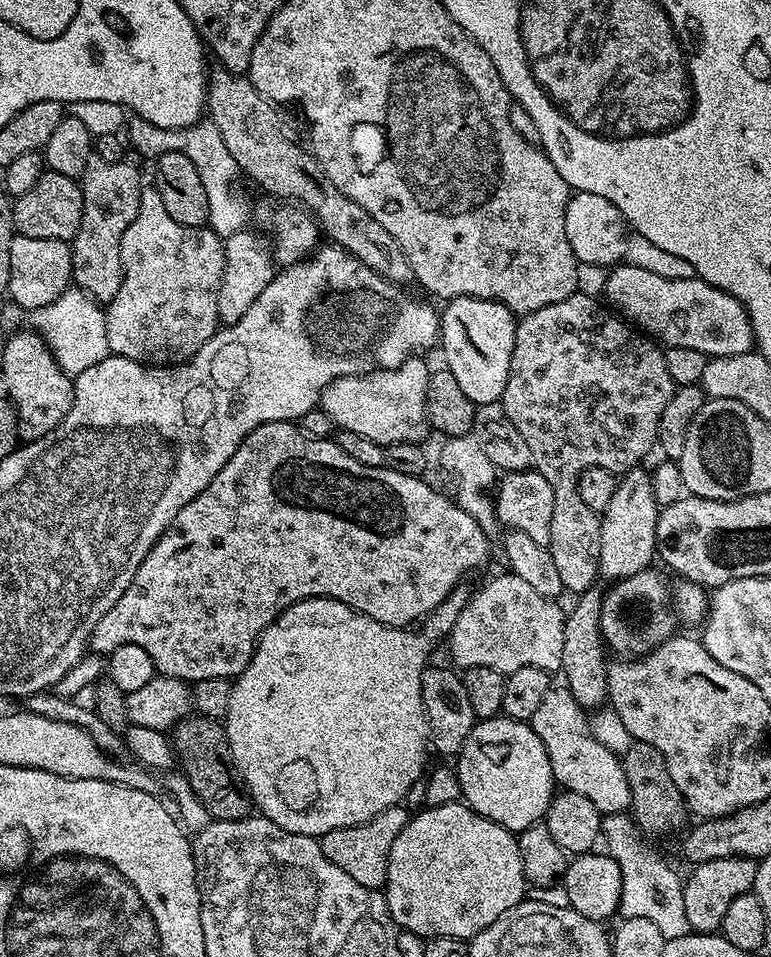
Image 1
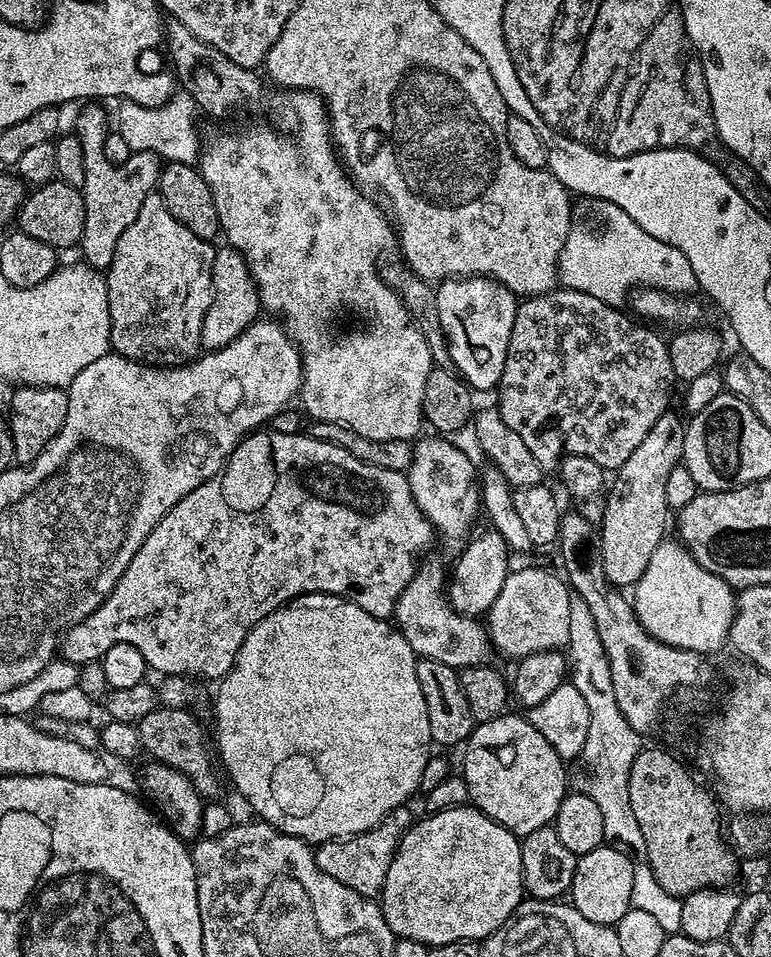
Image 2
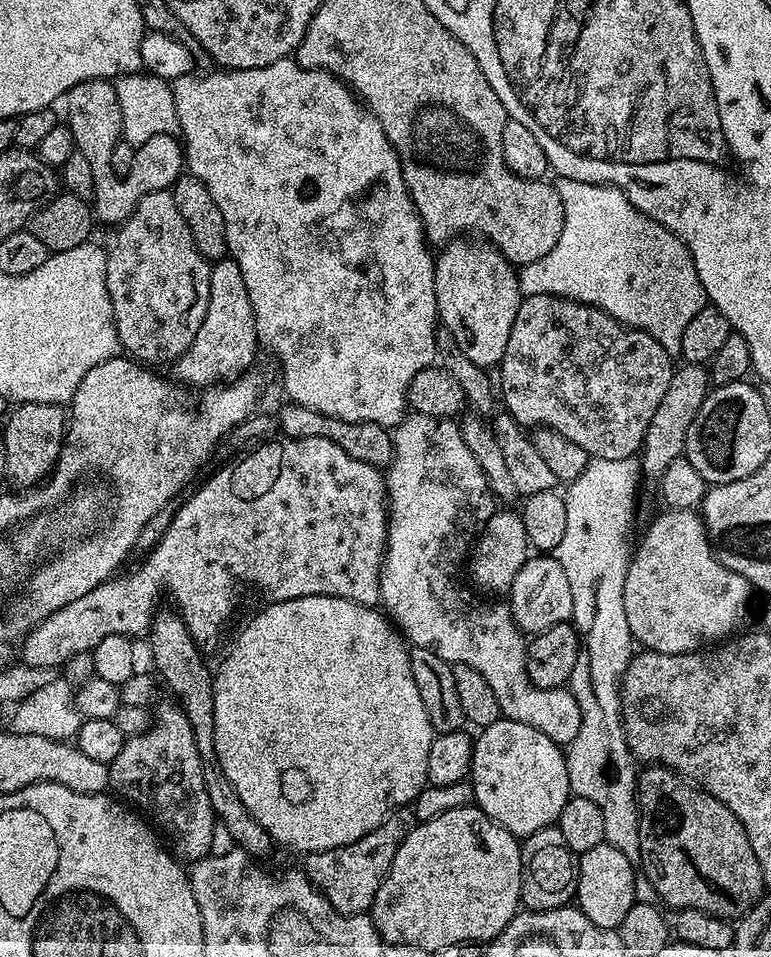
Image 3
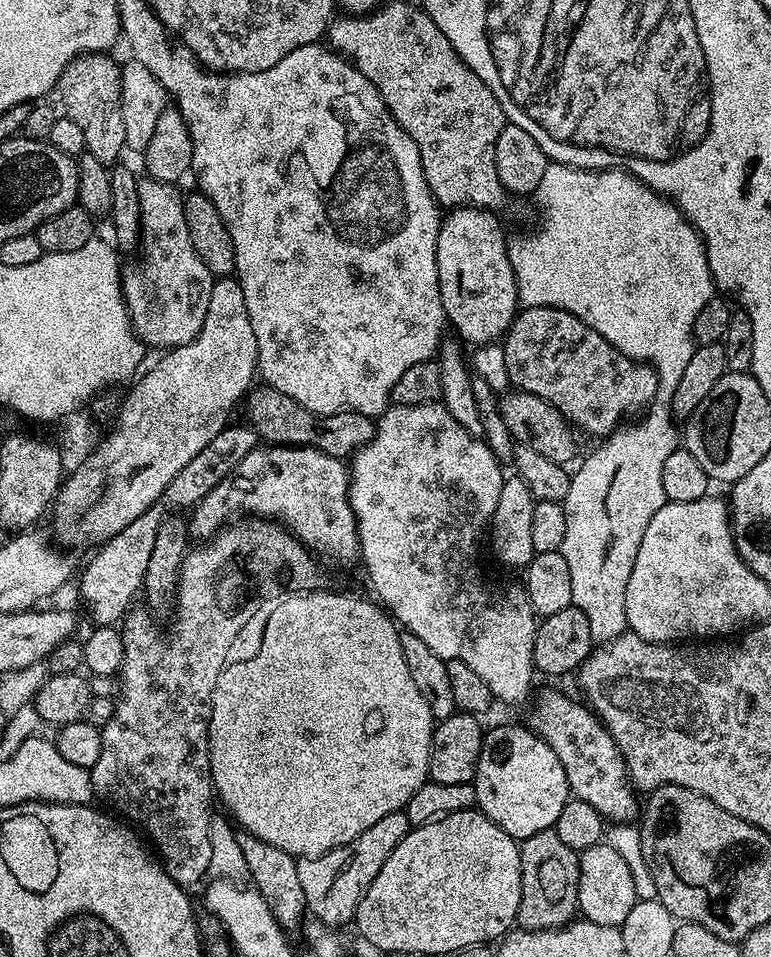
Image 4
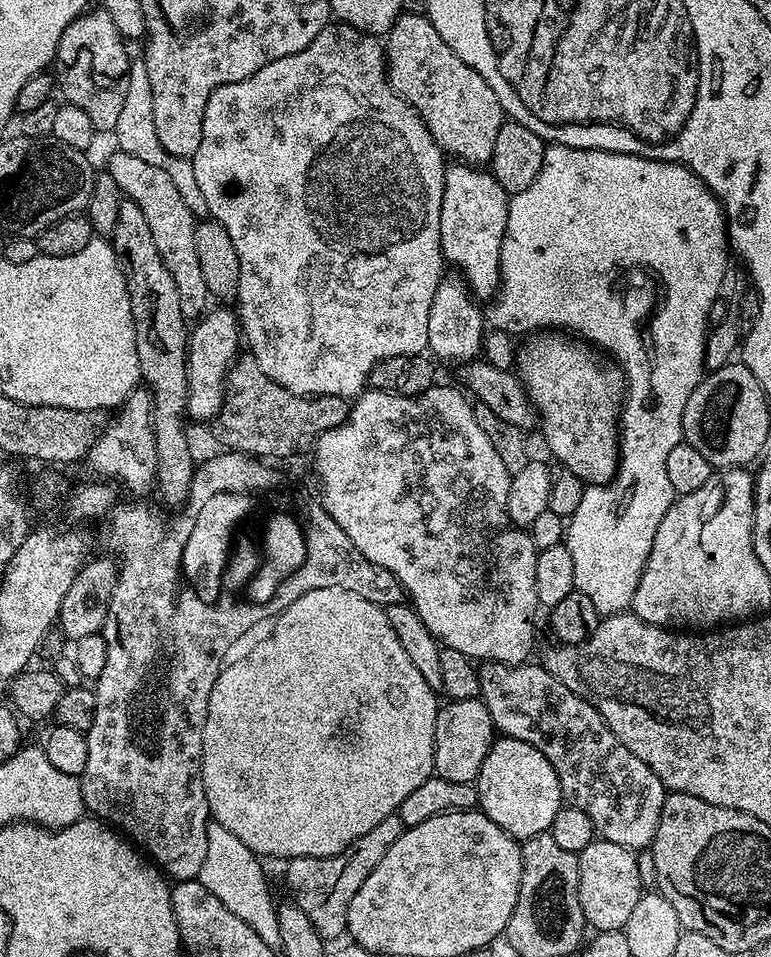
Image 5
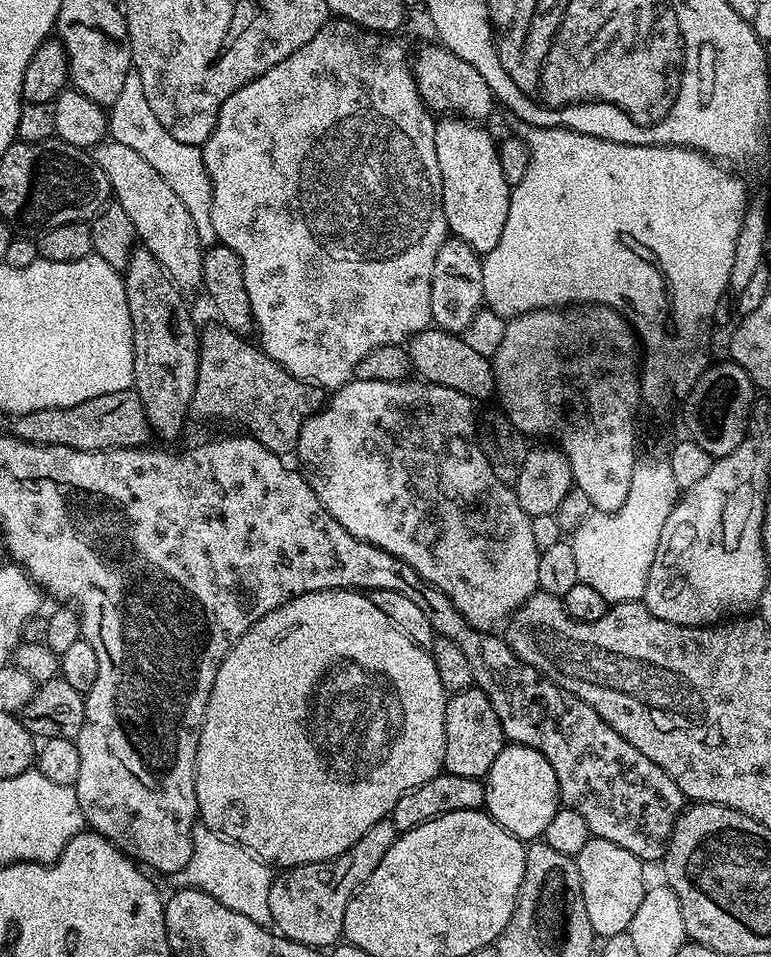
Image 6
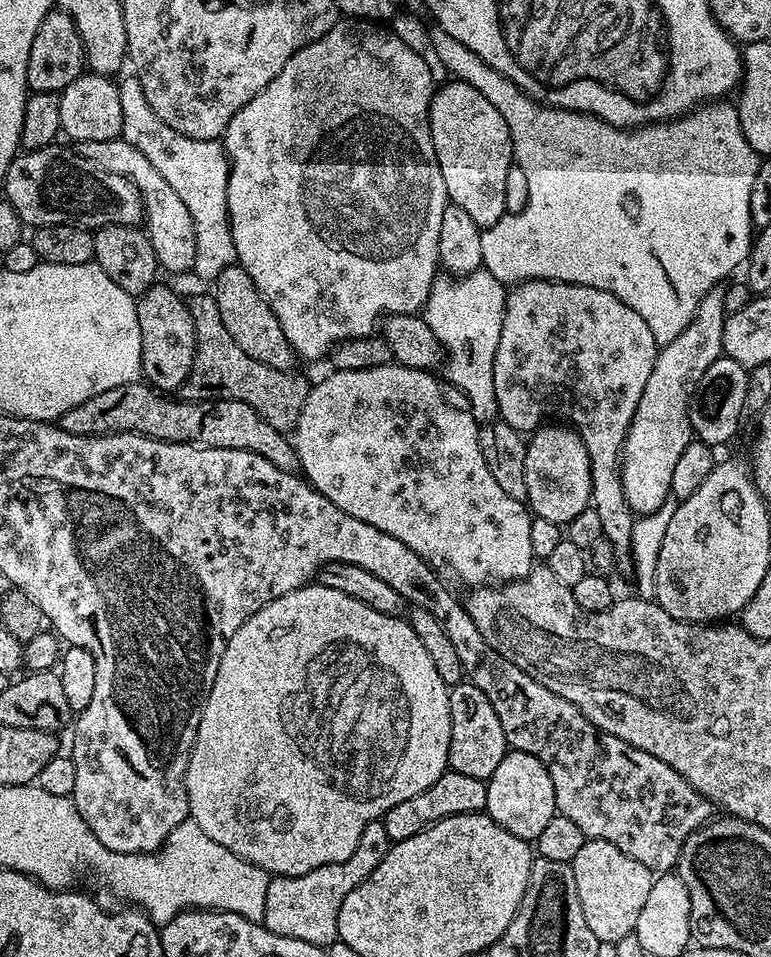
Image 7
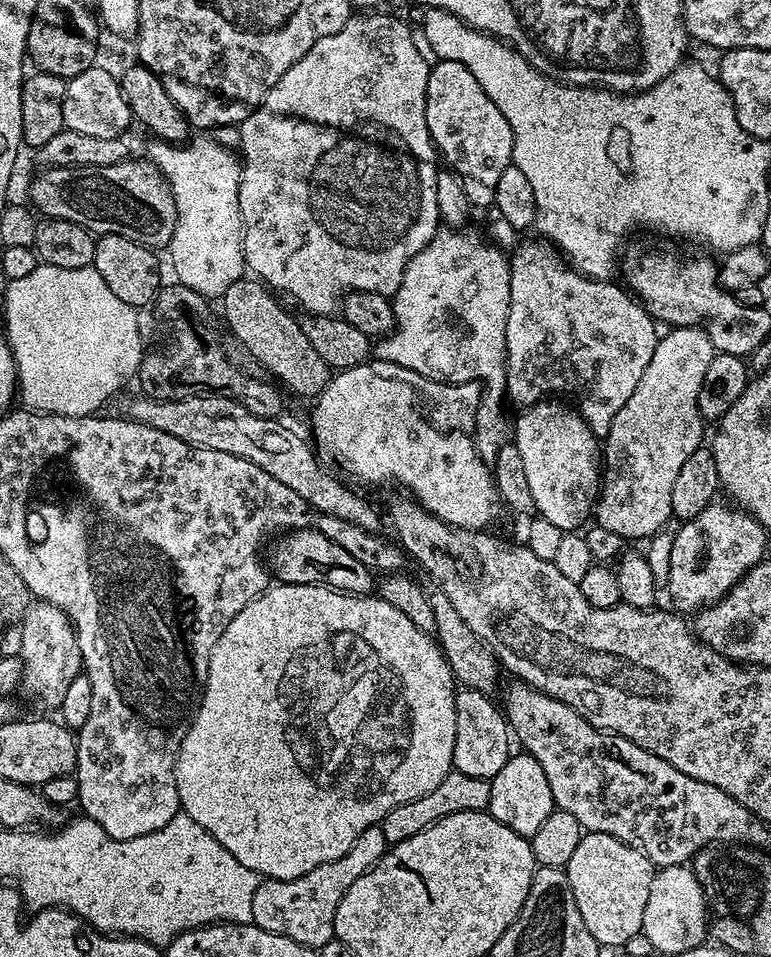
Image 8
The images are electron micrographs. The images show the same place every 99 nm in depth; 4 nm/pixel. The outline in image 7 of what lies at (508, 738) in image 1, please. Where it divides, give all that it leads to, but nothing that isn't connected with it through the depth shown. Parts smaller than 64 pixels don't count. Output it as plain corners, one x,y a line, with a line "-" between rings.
510,750
502,758
502,762
498,762
498,770
494,770
494,774
486,783
488,785
486,815
494,822
498,822
498,826
502,826
507,832
518,838
529,842
536,841
538,834
542,834
542,830
550,823
550,818
554,818
558,814
554,798
554,782
550,782
550,774
546,770
546,766
542,766
542,762
538,762
538,758
534,758
534,754

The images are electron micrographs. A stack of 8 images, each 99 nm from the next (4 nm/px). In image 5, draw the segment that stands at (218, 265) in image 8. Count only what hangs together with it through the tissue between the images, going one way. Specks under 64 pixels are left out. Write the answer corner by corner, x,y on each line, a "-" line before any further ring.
136,58
128,66
128,85
126,86
126,99
122,105
122,115
118,118
118,126
114,129
114,137
118,143
119,151
134,154
134,158
143,158
154,166
166,170
178,190
182,194
182,202
190,206
192,215
197,218
208,216
206,198
198,181
194,178
194,166
191,159
180,154
173,154
162,150
162,142
158,142
158,134
154,134
154,114
152,113
152,99
150,98
150,82
146,78
146,66
143,59

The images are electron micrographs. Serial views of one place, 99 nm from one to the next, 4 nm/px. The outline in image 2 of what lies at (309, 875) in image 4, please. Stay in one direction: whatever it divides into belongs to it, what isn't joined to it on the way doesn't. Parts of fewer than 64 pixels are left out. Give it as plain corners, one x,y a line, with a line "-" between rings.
408,806
395,808
369,832
346,836
342,840
327,840
324,844
315,845
318,866
326,874
330,874
330,878
342,882
342,886
350,886
350,890
363,896
379,897
380,889
386,882
386,870
390,870
390,862
394,858
396,847
414,823
414,815
412,816
410,809

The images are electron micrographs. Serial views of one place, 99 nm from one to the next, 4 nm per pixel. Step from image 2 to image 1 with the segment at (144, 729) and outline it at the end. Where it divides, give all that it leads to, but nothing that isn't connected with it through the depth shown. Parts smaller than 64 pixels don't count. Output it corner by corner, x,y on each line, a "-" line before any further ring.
189,714
171,729
170,743
178,768
188,779
187,787
206,806
212,820
240,820
250,812
250,797
244,781
232,767
232,755
223,723
219,719

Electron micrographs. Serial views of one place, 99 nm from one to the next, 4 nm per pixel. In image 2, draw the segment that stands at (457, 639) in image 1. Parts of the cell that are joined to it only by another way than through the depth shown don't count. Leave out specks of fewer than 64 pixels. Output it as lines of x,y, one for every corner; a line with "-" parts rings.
520,568
509,571
498,598
486,613
488,638
493,649
504,656
519,658
542,650
560,650
570,638
570,602
573,593
565,577
544,568

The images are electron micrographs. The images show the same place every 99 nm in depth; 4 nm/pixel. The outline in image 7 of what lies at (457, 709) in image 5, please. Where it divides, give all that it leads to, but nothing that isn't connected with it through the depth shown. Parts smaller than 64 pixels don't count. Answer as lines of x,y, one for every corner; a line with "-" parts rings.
471,682
451,685
448,701
450,702
449,769
458,774
466,774
469,778
487,782
494,774
494,770
498,770
498,762
502,762
502,758
510,751
506,734
502,730
502,722
498,722
498,714
494,711
494,706
490,706
490,698
486,698
486,694

